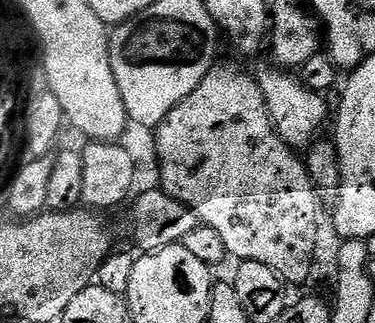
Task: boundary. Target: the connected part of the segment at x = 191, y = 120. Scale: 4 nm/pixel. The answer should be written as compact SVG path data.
M217 63L206 75L206 79L202 79L202 83L198 83L198 87L194 91L190 91L190 95L186 95L186 99L182 99L182 103L178 103L178 107L174 107L174 111L170 111L170 115L166 115L166 119L162 119L162 123L157 125L154 130L154 136L156 155L160 165L160 184L164 192L169 193L174 199L178 199L186 207L193 209L199 224L209 225L214 227L214 231L218 231L222 243L226 243L229 258L235 259L237 262L262 263L262 267L270 267L270 271L274 271L289 286L303 286L303 281L312 273L312 260L316 257L316 232L320 229L320 205L316 202L318 190L312 183L312 177L308 174L308 166L302 160L301 154L290 148L280 138L274 124L273 114L270 112L269 98L262 85L260 89L259 83L250 74L243 73L242 70L235 69L232 65Z

